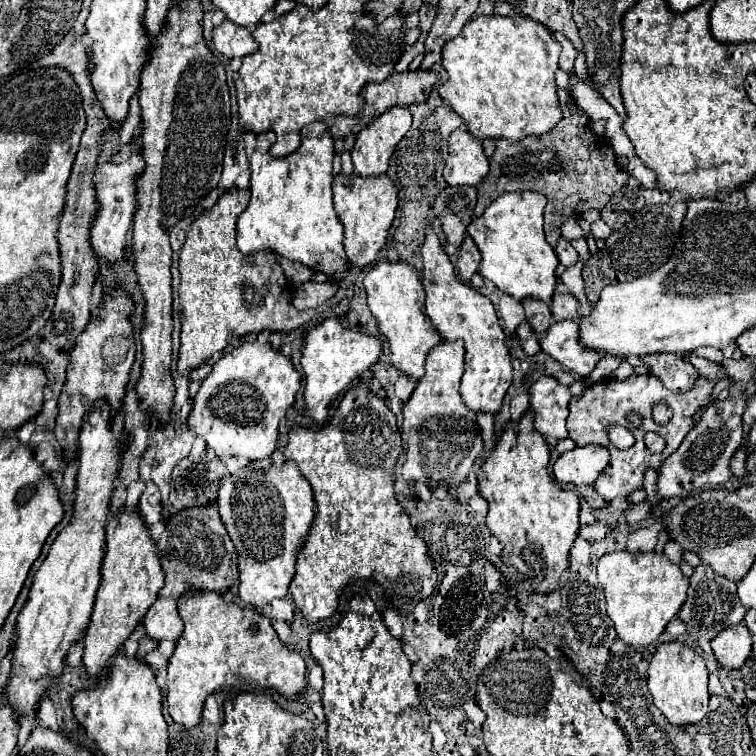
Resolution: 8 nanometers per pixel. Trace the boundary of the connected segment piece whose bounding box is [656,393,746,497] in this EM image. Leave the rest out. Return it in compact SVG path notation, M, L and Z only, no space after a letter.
M738 393L736 397L728 397L724 401L712 403L702 415L700 423L696 423L682 445L662 463L656 479L656 491L660 497L680 497L696 489L712 489L722 487L732 475L730 459L732 453L742 443L742 413L746 407L746 397Z

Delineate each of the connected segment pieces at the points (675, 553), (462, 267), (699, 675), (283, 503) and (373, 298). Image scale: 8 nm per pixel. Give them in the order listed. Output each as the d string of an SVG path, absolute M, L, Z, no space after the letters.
M668 541L668 543L666 543L664 555L666 555L672 563L676 563L676 565L682 563L682 547L678 547L678 543L674 543L674 541Z
M466 235L464 243L462 243L460 251L458 251L458 263L456 263L458 277L460 277L462 283L470 281L470 277L478 269L478 263L480 263L480 251L478 251L476 243L470 239L470 235Z
M678 641L658 645L650 667L648 667L648 689L653 703L663 713L669 723L676 727L686 727L702 721L708 711L708 669L704 659Z
M294 461L266 471L244 467L238 475L220 479L218 509L222 523L238 551L240 599L258 609L276 597L288 593L288 585L296 573L296 557L308 539L314 521L312 487L302 477Z
M380 261L364 279L368 309L374 315L380 333L390 343L390 363L404 375L414 377L416 381L424 375L424 359L432 347L442 339L434 329L432 321L424 313L424 287L418 279L418 273L404 261L388 263Z

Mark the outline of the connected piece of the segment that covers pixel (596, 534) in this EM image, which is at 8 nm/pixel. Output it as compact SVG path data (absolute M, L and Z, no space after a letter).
M596 521L594 525L584 525L582 529L580 529L580 539L584 539L584 541L590 541L590 543L594 543L594 541L602 541L604 539L604 535L606 535L606 531L608 531L608 527L606 527L606 523L600 523L600 521Z

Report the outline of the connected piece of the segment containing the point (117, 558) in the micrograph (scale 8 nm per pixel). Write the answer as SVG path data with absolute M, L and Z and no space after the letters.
M120 511L116 517L112 517L108 521L108 525L106 525L106 549L104 549L104 559L102 559L100 571L102 571L102 579L100 579L100 587L96 593L90 625L88 625L86 635L84 635L84 655L82 655L86 673L90 677L98 677L100 671L104 671L104 667L118 653L118 649L124 645L128 635L134 633L136 625L142 621L146 611L152 607L154 599L158 597L158 593L164 585L164 571L162 571L160 561L158 561L156 545L152 543L150 531L142 523L142 517L138 511L134 511L134 513Z

